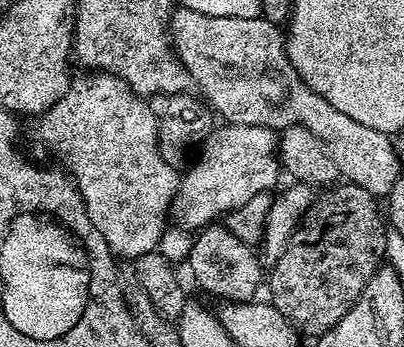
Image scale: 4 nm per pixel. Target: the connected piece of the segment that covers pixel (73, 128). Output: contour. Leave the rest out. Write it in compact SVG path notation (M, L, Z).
M95 71L88 81L76 80L59 101L38 118L39 137L56 157L83 197L89 219L119 259L134 259L159 248L163 230L168 228L172 201L178 191L180 174L162 157L158 127L153 111L144 98L134 94L117 77Z

